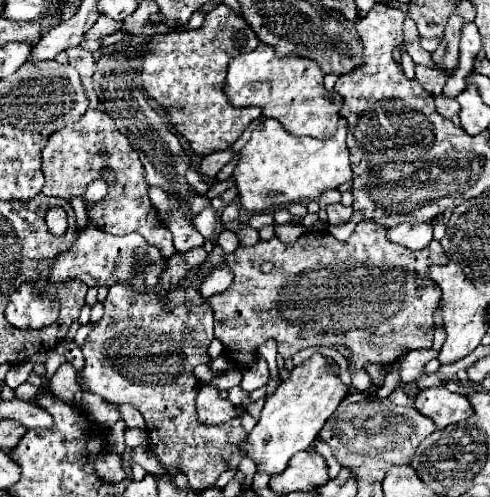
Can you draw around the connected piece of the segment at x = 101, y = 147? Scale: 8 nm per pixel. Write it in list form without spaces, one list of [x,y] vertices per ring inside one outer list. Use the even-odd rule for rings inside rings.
[[[88,110],[78,122],[54,132],[42,150],[42,172],[44,172],[44,188],[42,194],[46,196],[60,196],[60,198],[74,198],[82,196],[86,184],[98,180],[98,172],[102,168],[114,170],[118,174],[118,186],[108,190],[106,200],[96,206],[88,206],[88,216],[106,228],[110,234],[130,234],[140,232],[146,242],[160,248],[162,256],[170,258],[176,250],[172,246],[172,232],[166,230],[160,222],[158,212],[154,210],[148,198],[148,182],[144,168],[140,164],[138,152],[132,148],[128,138],[116,128],[114,120],[102,110]]]

